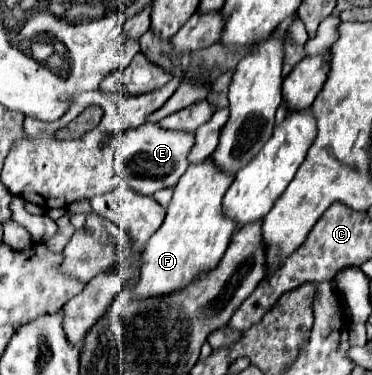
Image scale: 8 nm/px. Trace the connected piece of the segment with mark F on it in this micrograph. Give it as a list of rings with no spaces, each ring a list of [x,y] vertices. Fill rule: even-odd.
[[[212,158],[190,164],[182,180],[174,188],[174,198],[166,210],[166,218],[158,232],[148,240],[142,254],[142,270],[138,284],[132,286],[132,298],[150,298],[174,292],[190,284],[200,272],[212,270],[228,248],[236,224],[222,210],[226,188],[234,182],[234,172],[218,170]]]

